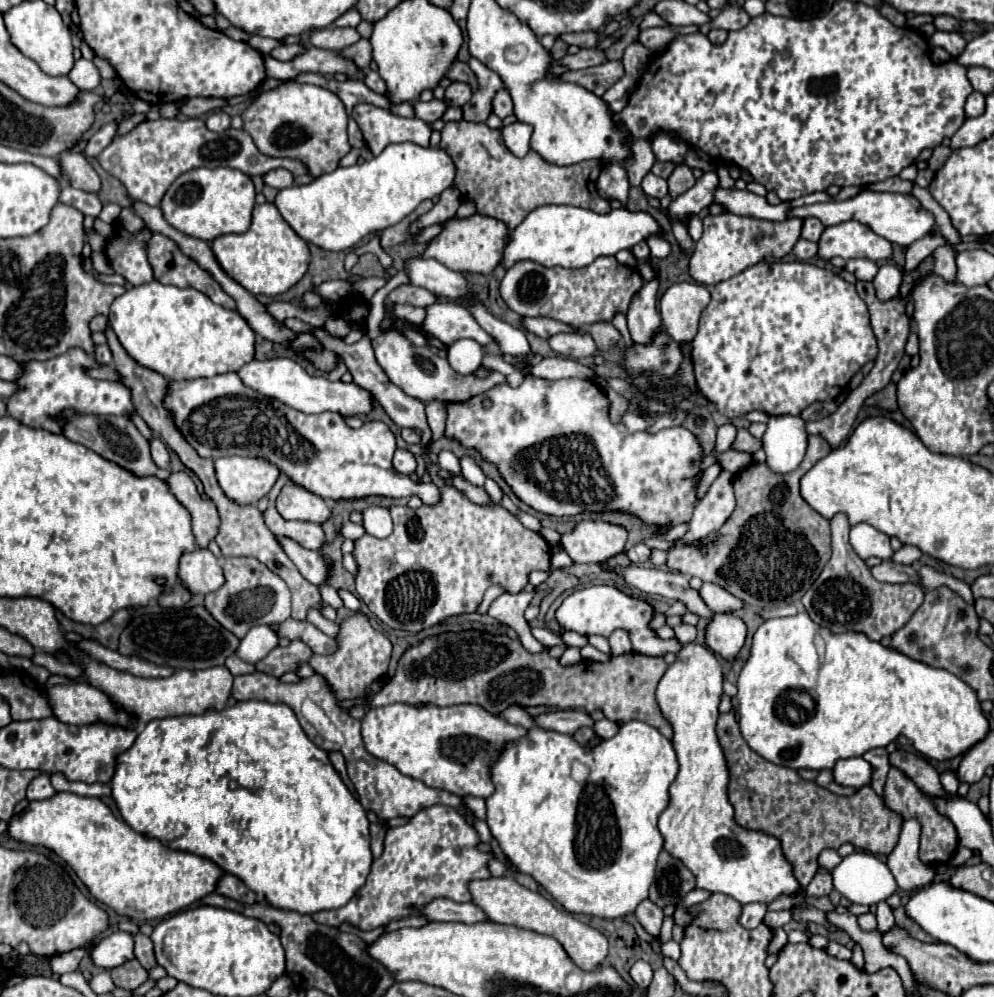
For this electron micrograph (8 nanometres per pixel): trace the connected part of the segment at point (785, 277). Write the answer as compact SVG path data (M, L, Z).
M760 261L732 279L712 285L710 293L712 301L702 311L700 329L690 341L690 355L698 389L726 417L744 417L748 411L800 415L816 401L836 399L860 367L878 355L868 307L858 297L856 287L812 263Z

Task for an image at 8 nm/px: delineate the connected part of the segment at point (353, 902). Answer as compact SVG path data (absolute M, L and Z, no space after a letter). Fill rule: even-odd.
M446 805L426 807L410 817L408 823L386 831L382 855L372 861L364 887L360 887L344 907L318 911L312 919L330 927L350 923L360 931L372 931L394 919L420 917L424 905L438 897L466 903L472 899L468 883L492 877L488 863L494 855L480 851L478 845L480 837L476 829L456 809Z

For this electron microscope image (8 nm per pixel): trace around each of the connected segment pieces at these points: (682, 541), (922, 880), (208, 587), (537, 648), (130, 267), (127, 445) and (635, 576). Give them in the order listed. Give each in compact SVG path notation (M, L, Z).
M722 471L716 481L712 483L712 487L708 489L706 497L700 499L700 503L694 507L692 519L686 523L688 531L684 537L680 537L676 541L672 549L680 549L690 545L696 539L706 537L710 531L716 531L724 525L724 521L730 517L730 513L734 511L734 491L732 491L732 479L734 475L730 471Z
M908 819L902 827L896 849L888 855L888 867L902 891L926 887L932 883L936 875L932 867L920 861L918 841L920 841L920 823L916 823L916 819Z
M196 547L192 553L182 553L178 567L180 581L192 593L212 593L222 587L224 573L218 559L210 553L210 549Z
M520 591L516 595L504 593L500 595L488 609L488 615L496 621L512 627L516 631L523 647L531 653L539 653L544 650L544 645L537 641L531 634L530 625L524 619L524 609L532 601L534 592Z
M114 221L112 227L114 233L104 247L110 267L130 285L150 283L154 279L154 271L148 263L146 243L152 237L152 231L142 227L138 233L128 233L120 221Z
M66 411L64 419L66 419L64 435L70 441L88 447L90 451L94 451L100 457L120 465L122 469L130 471L136 477L154 475L158 479L168 479L170 471L156 467L156 463L152 461L152 455L150 455L150 441L140 435L140 431L134 427L134 423L130 419L114 417L114 415L80 415L80 413L74 415L72 411Z
M628 565L628 567L614 567L616 575L620 575L630 587L636 587L650 595L662 595L666 599L682 601L688 613L694 613L702 619L712 619L712 611L702 601L696 589L688 585L688 575L678 571L664 571L646 565Z

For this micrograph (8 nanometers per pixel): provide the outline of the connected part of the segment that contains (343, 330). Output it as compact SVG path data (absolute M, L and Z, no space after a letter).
M330 317L330 319L324 323L324 327L326 327L326 331L328 331L330 335L336 335L336 337L346 337L346 335L350 333L348 323L344 323L344 319L340 319L340 317Z

